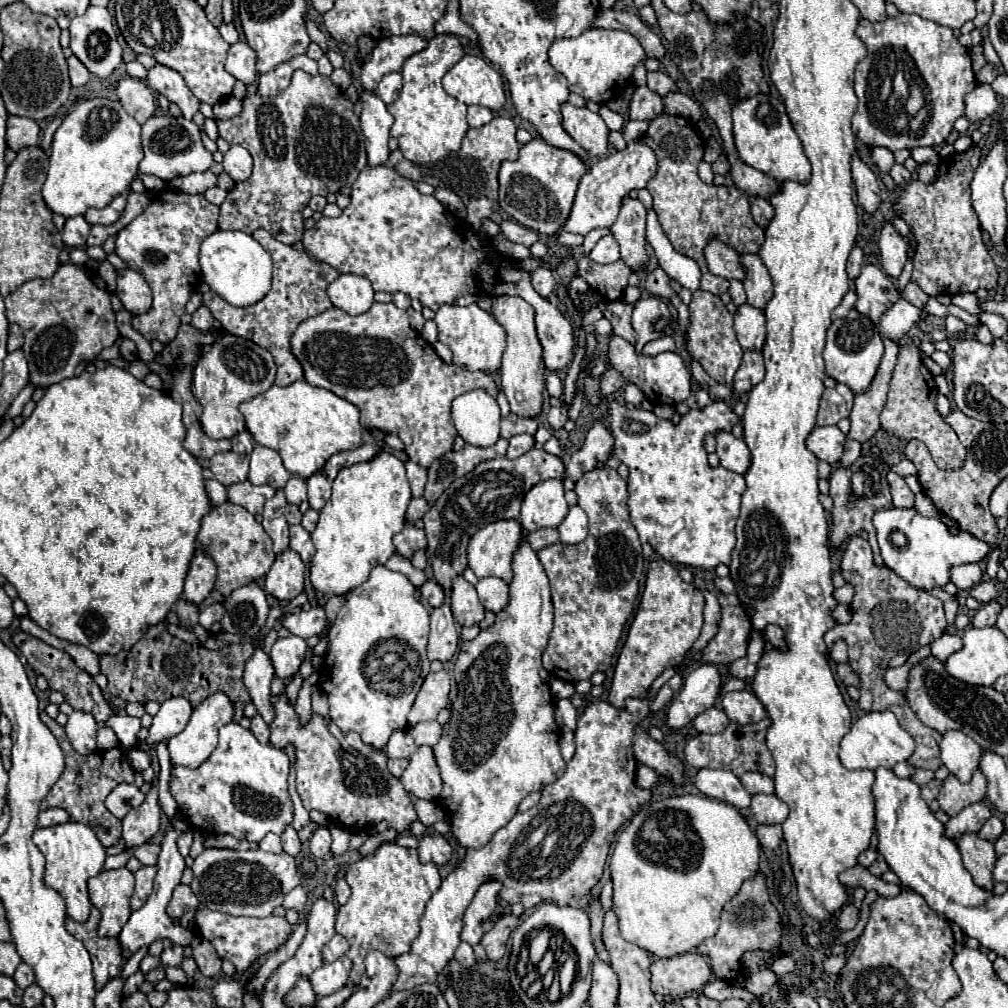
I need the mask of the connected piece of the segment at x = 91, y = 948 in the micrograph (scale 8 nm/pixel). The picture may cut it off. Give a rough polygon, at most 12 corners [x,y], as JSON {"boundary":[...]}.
{"boundary":[[99,913],[85,923],[67,917],[67,931],[91,955],[97,991],[121,973],[117,937],[97,935]]}

